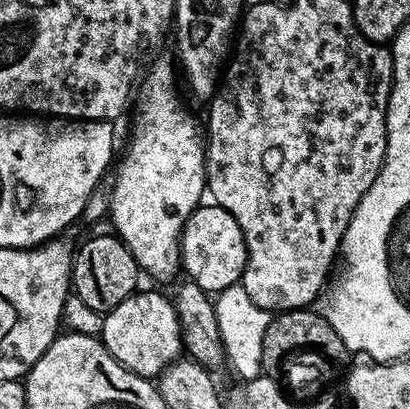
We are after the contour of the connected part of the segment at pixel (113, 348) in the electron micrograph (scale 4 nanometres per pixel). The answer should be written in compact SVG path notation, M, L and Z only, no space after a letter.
M138 290L127 297L119 306L104 313L101 322L101 334L99 337L105 349L118 360L123 367L135 374L146 378L156 378L182 355L183 345L181 342L181 327L177 321L177 309L173 307L172 299L167 295L160 296L157 292L144 292Z

